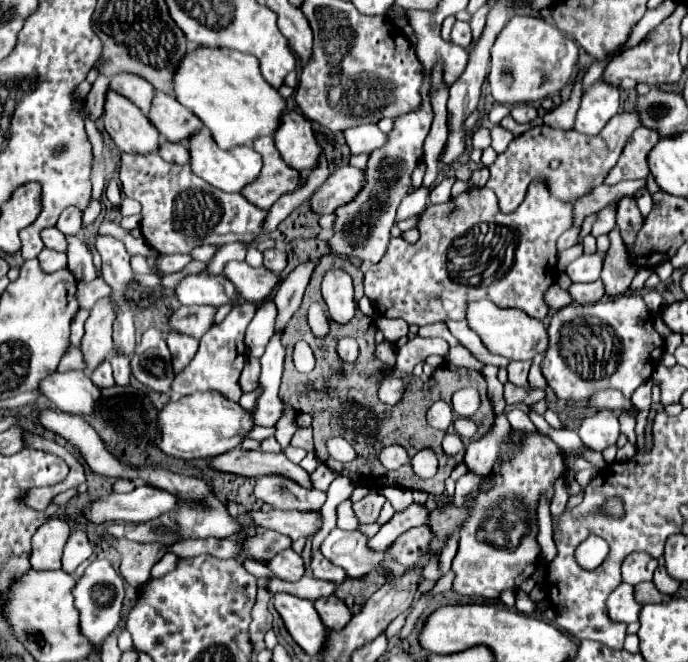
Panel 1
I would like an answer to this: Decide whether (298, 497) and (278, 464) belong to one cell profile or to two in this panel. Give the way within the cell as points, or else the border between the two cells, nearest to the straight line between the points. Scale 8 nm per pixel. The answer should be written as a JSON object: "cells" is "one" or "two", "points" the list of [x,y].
{"cells":"two","points":[[254,481],[255,479],[262,479],[264,476],[283,476],[299,484],[299,487],[306,488],[306,490],[313,489]]}

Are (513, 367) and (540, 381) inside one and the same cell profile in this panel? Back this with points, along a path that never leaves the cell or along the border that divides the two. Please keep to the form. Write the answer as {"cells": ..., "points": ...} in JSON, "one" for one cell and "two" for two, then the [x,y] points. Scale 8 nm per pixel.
{"cells":"two","points":[[531,361],[531,368],[528,374],[528,382],[532,387]]}

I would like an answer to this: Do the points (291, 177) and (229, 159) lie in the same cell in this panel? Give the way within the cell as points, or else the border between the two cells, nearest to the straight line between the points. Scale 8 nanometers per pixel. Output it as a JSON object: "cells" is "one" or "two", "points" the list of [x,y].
{"cells":"two","points":[[240,193],[244,186],[256,180],[263,166],[262,157],[252,146]]}

